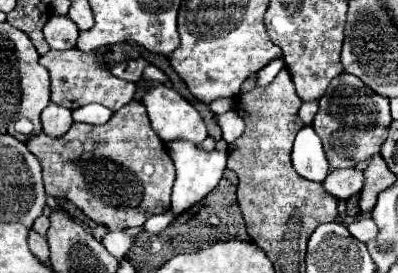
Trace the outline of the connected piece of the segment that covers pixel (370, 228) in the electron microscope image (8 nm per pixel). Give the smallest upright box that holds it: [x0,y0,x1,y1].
[348,218,378,242]

